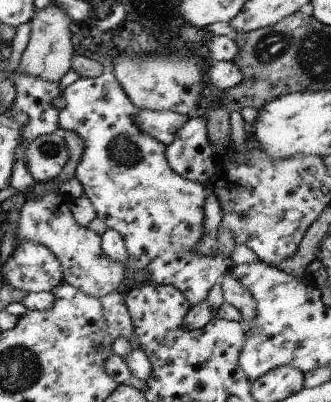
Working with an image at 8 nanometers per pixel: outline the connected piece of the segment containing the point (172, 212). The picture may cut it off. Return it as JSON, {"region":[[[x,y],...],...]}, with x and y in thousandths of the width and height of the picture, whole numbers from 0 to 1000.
{"region":[[[329,174],[311,179],[284,194],[239,192],[230,201],[218,204],[208,214],[187,226],[199,264],[190,274],[181,274],[172,284],[172,313],[175,326],[215,323],[233,341],[245,343],[251,353],[251,381],[245,396],[227,418],[221,443],[230,445],[248,465],[254,488],[278,505],[281,520],[287,522],[287,537],[302,542],[320,560],[323,570],[344,570],[360,577],[369,590],[384,639],[378,642],[378,667],[399,672],[399,677],[441,677],[447,682],[444,704],[450,709],[508,709],[523,714],[562,739],[571,751],[571,761],[598,756],[607,746],[625,741],[631,716],[701,662],[707,659],[701,644],[689,637],[677,637],[656,617],[656,624],[637,634],[607,634],[589,614],[613,587],[616,577],[616,530],[613,507],[619,505],[619,468],[595,453],[580,453],[550,443],[541,433],[532,433],[514,413],[508,413],[505,393],[495,388],[498,361],[477,353],[459,336],[450,336],[441,326],[423,323],[420,313],[405,303],[405,291],[420,276],[393,251],[390,244],[375,234],[369,219],[356,209],[356,201],[344,194],[344,187]]]}

